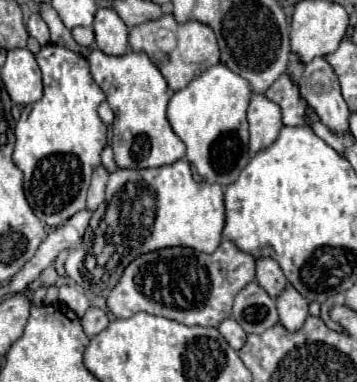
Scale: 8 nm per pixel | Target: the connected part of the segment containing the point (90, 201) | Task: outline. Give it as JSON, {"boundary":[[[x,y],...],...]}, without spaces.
{"boundary":[[[99,167],[99,169],[93,173],[93,179],[91,179],[91,185],[89,185],[89,195],[87,195],[87,209],[89,209],[89,211],[95,211],[95,209],[103,203],[107,177],[109,177],[109,173],[107,173],[103,167]]]}

